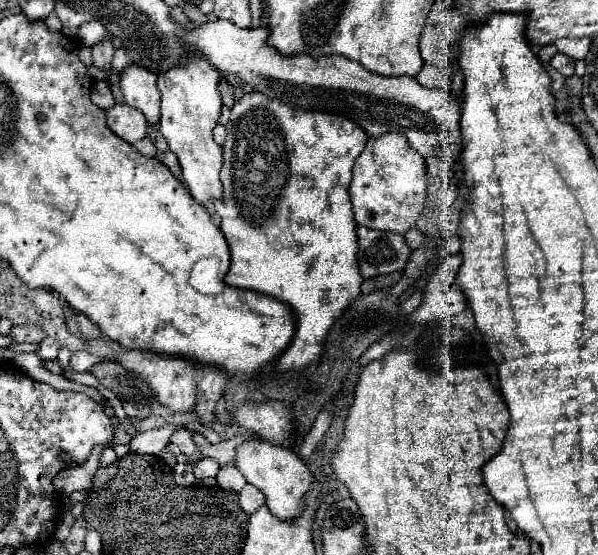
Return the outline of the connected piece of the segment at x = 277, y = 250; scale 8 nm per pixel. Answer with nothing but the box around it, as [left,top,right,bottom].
[212,92,366,372]

